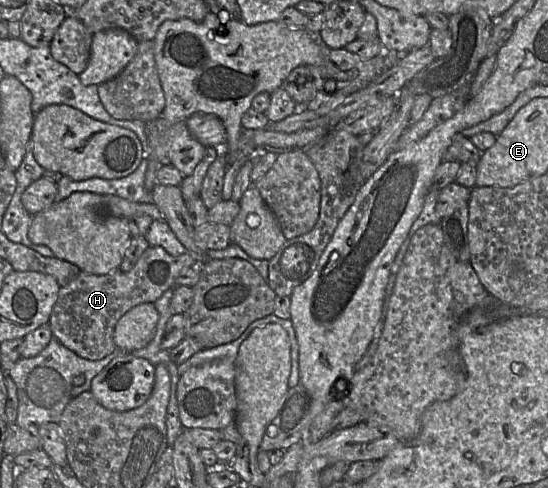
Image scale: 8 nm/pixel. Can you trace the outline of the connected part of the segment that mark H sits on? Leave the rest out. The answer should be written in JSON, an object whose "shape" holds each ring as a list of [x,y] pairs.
{"shape":[[[150,245],[127,272],[119,268],[103,275],[80,271],[74,280],[59,289],[48,321],[52,335],[78,356],[100,360],[116,349],[114,329],[127,311],[141,303],[154,303],[166,290],[175,286],[182,269],[198,264],[188,252],[172,256],[162,247]]]}

